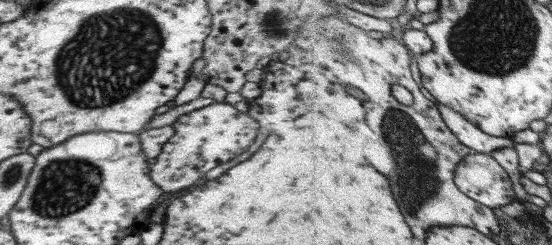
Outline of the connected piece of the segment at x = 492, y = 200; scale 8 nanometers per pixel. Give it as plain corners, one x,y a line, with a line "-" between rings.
476,152
466,156
455,175
456,185
490,207
504,207
517,199
512,174
493,154

